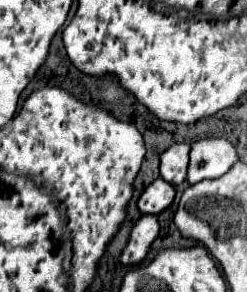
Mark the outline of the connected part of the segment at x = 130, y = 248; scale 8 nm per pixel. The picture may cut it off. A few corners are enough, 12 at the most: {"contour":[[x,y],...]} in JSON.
{"contour":[[142,216],[122,252],[124,266],[138,266],[158,238],[156,216]]}

